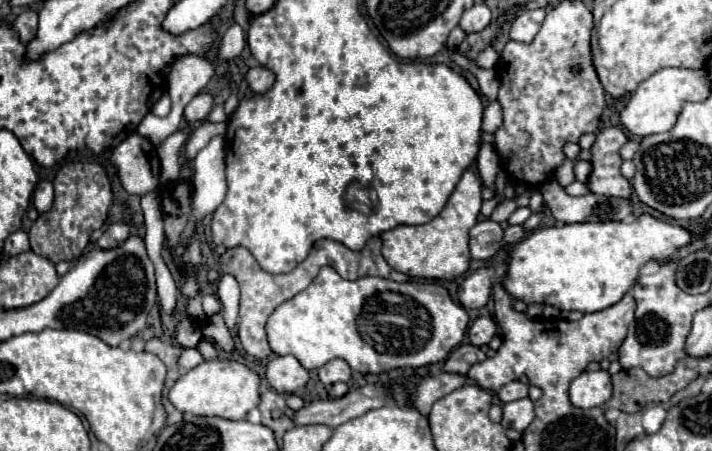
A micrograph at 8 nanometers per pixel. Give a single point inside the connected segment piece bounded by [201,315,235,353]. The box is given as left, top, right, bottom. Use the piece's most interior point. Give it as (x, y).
(215, 329)

